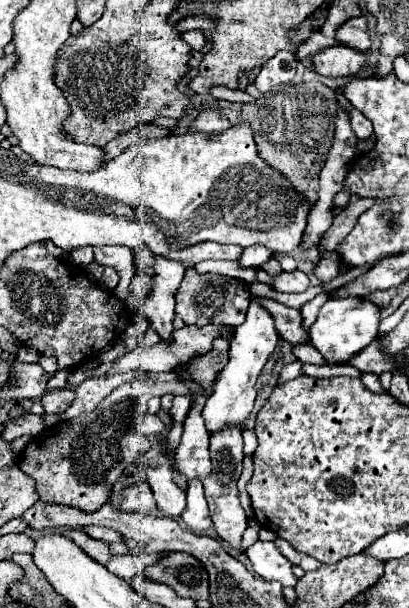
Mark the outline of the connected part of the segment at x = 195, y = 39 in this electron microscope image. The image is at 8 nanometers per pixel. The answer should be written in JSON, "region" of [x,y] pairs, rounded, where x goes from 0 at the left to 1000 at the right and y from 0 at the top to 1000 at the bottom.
{"region":[[[465,49],[450,56],[450,66],[465,72],[469,82],[494,82],[504,76],[504,59],[494,49]]]}

